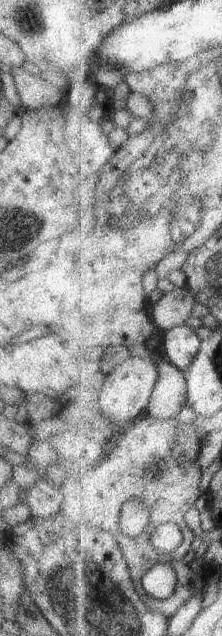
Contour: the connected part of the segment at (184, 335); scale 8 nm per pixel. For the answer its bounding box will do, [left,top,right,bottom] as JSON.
[161,326,202,372]

